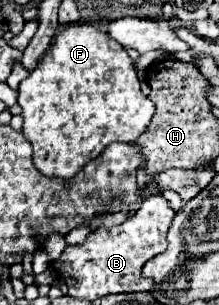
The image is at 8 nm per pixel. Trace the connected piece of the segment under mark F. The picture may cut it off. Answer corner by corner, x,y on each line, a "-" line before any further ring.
72,23
54,35
50,49
38,61
36,69
20,83
18,105
24,115
24,135
34,147
32,161
36,169
46,177
74,177
88,161
98,157
112,141
134,143
150,125
154,115
154,103
142,95
136,67
126,49
98,31
92,23

